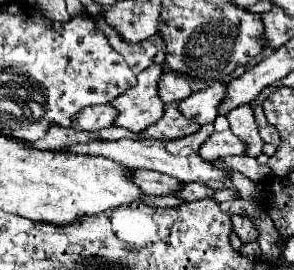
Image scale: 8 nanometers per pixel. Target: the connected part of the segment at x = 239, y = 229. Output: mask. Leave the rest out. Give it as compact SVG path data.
M233 214L233 216L231 216L231 222L233 222L235 234L237 234L243 242L255 242L255 240L259 238L259 230L257 230L257 226L251 222L249 216Z

